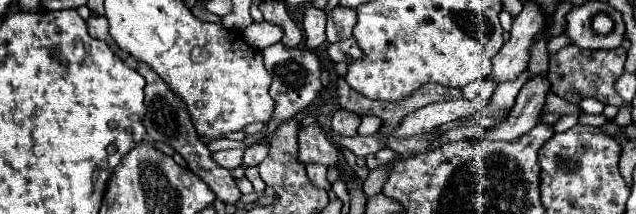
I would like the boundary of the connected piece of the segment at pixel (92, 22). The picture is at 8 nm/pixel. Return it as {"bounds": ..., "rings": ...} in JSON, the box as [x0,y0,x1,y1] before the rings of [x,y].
{"bounds":[88,17,118,49],"rings":[[[90,17],[90,19],[88,19],[88,31],[90,31],[90,35],[92,35],[94,39],[108,41],[112,49],[118,49],[116,43],[114,43],[114,39],[112,39],[110,33],[108,33],[108,19],[106,19],[106,17]]]}

